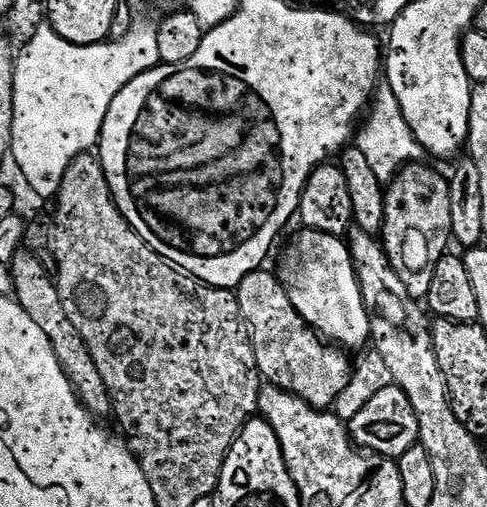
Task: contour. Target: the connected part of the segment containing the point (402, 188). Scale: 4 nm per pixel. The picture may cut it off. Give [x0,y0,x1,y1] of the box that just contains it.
[381,162,452,298]

